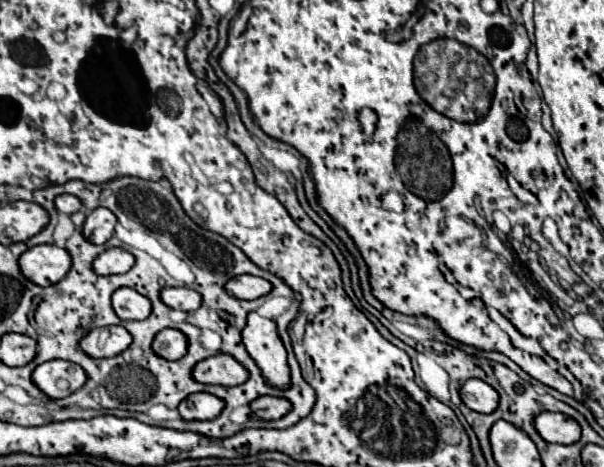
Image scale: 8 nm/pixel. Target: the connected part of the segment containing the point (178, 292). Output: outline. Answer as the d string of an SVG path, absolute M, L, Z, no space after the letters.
M167 287L161 291L161 301L165 301L165 305L171 309L193 313L201 307L203 297L195 289L189 289L189 287L175 287L175 289Z

